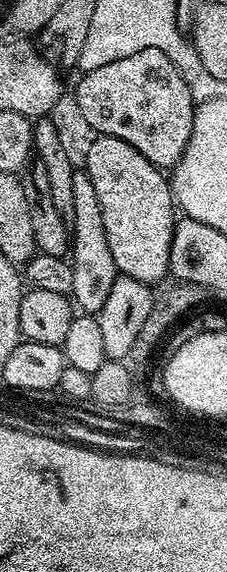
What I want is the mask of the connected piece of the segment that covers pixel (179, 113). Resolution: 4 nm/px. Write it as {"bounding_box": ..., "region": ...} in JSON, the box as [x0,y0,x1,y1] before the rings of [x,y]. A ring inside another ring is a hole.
{"bounding_box":[73,49,195,169],"region":[[[141,49],[131,57],[119,58],[98,69],[84,72],[73,94],[88,125],[101,135],[118,137],[137,149],[150,163],[160,169],[171,169],[179,163],[195,120],[195,100],[173,61],[161,49]]]}

